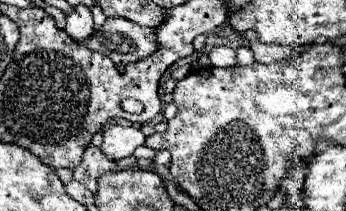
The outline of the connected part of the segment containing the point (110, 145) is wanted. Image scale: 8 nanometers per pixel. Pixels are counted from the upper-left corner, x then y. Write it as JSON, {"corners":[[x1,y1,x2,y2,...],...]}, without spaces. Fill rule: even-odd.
{"corners":[[112,126,110,130,104,132,104,142,100,150,110,160,120,160,132,156,140,144,144,144,142,130,134,126]]}

